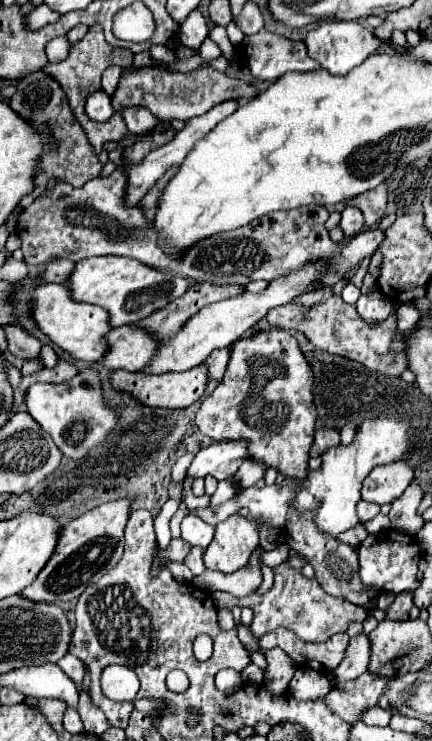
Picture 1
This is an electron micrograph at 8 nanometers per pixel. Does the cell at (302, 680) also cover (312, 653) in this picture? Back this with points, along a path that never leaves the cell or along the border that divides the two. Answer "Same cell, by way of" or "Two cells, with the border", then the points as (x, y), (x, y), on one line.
Two cells, with the border (298, 666), (310, 667), (311, 669), (317, 670), (318, 672), (327, 673), (329, 675)

